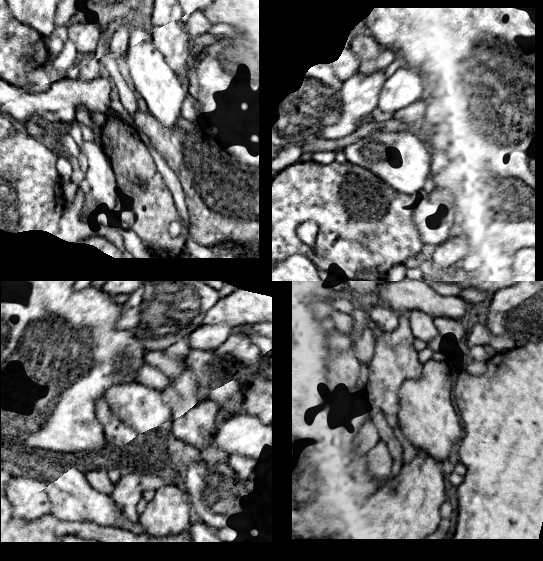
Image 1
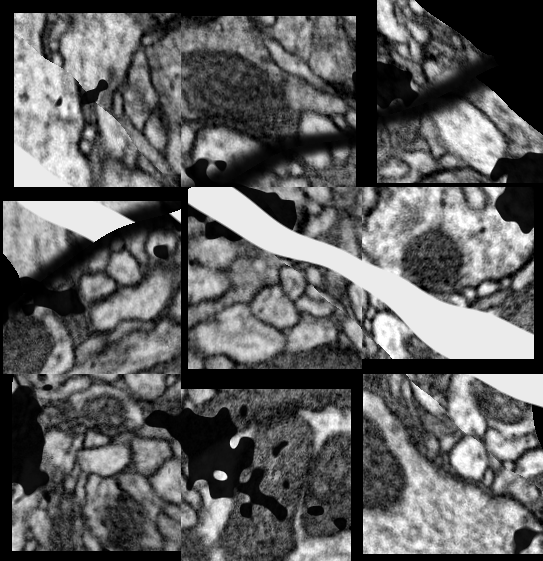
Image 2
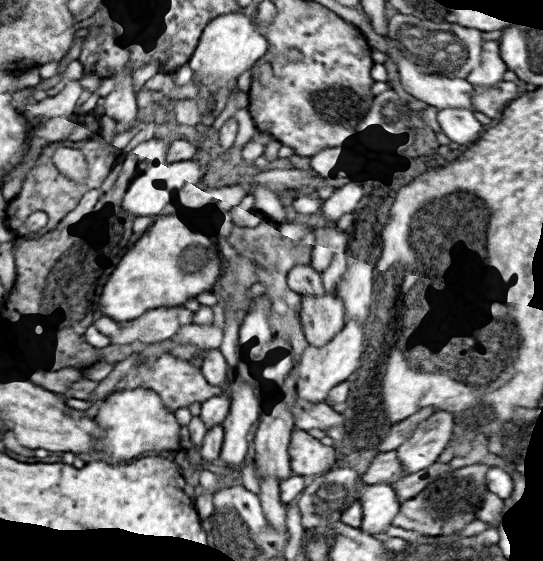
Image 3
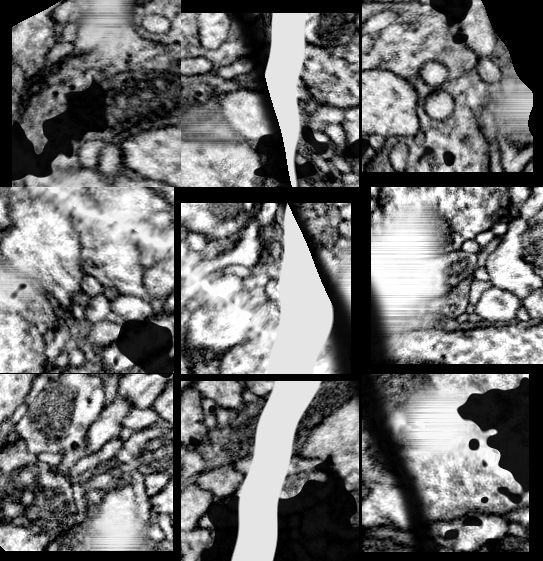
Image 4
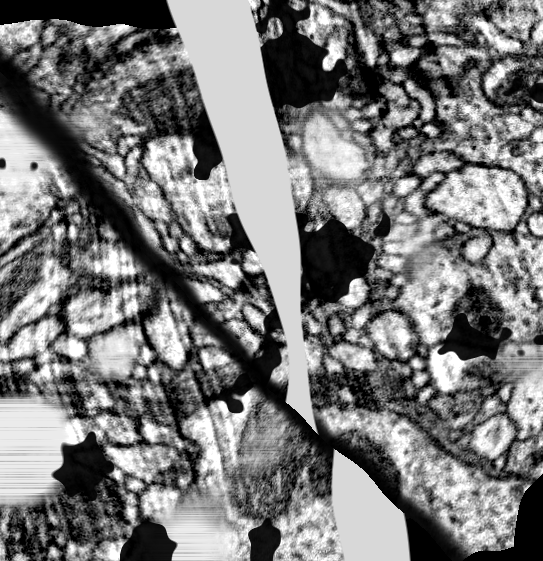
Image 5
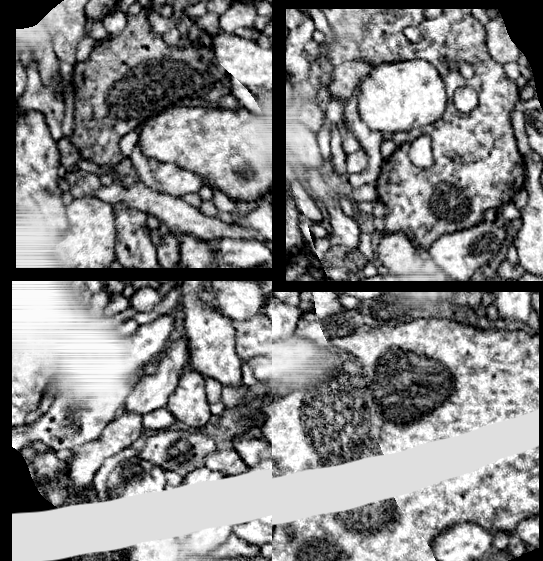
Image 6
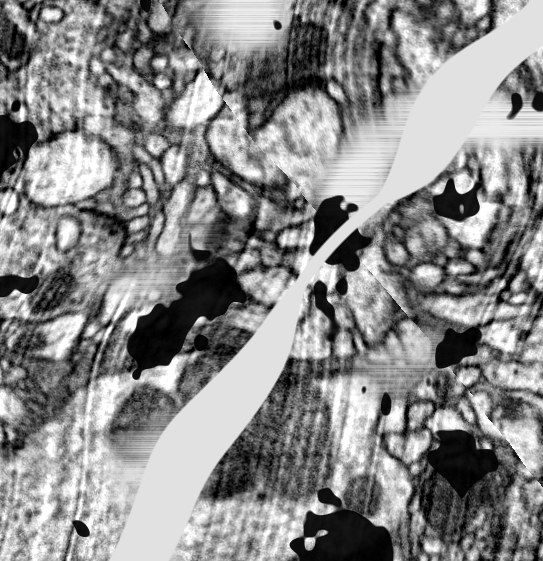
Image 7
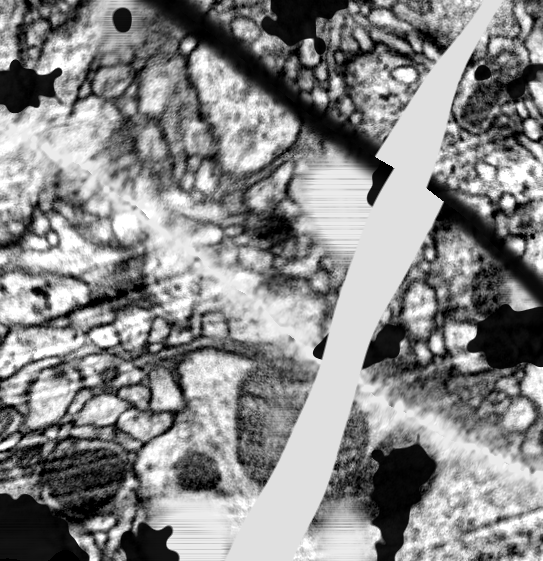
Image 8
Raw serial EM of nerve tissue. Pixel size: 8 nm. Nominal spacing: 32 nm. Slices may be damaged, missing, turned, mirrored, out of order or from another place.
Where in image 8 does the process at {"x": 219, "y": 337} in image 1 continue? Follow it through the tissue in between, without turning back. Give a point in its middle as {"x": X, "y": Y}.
{"x": 97, "y": 525}

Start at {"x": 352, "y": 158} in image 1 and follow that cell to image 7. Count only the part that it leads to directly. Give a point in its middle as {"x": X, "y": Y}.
{"x": 51, "y": 340}

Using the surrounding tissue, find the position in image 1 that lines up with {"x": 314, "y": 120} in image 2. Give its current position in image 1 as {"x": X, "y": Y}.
{"x": 163, "y": 118}

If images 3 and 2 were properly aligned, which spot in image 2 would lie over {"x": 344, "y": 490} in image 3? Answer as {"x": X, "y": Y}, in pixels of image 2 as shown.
{"x": 120, "y": 422}

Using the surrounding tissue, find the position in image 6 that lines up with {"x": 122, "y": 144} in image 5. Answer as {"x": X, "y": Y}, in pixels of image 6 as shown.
{"x": 124, "y": 146}

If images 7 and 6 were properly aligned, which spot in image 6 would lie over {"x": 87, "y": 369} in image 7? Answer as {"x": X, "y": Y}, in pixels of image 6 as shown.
{"x": 427, "y": 305}

